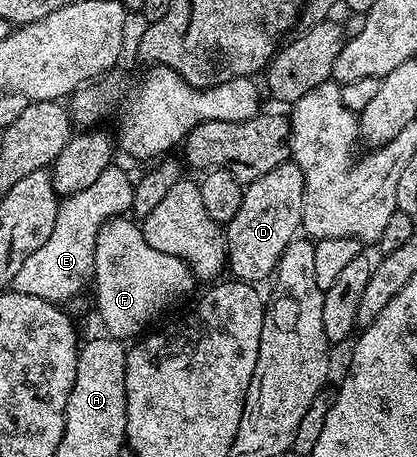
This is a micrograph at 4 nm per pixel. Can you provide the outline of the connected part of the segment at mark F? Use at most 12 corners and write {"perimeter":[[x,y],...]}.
{"perimeter":[[121,215],[98,231],[96,313],[143,334],[198,281]]}

